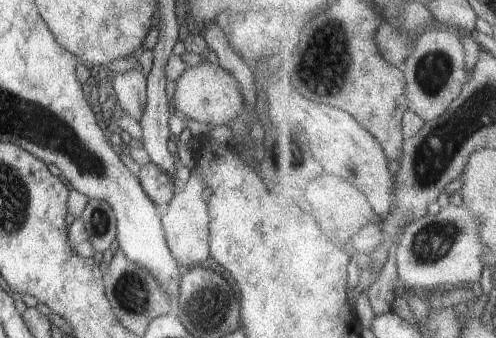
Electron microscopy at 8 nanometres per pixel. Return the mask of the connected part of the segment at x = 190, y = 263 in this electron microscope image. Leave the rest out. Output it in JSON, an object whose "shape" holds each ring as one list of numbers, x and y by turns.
{"shape":[[193,167,187,182,179,185,171,200,167,203,165,214,160,218,164,230,164,237,171,256,176,260,179,268,199,267,199,262,209,258,208,248,208,210,202,190,205,188,204,178,199,169]]}

